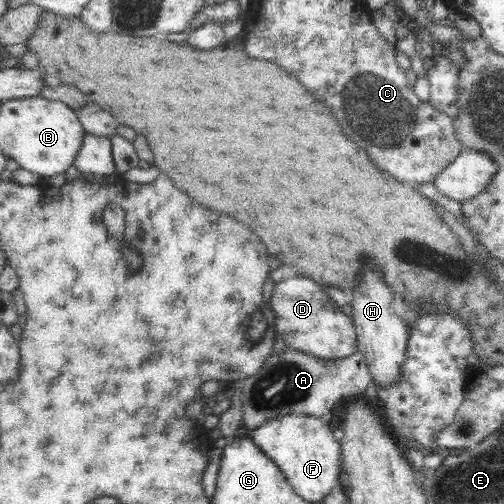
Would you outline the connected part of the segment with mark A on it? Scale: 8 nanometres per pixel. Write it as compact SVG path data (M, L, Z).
M287 348L266 358L254 376L242 382L241 400L243 402L243 419L246 428L254 430L273 414L308 414L320 417L334 408L334 404L346 402L357 395L364 395L368 384L372 382L366 357L361 350L338 360L322 360L299 350Z

